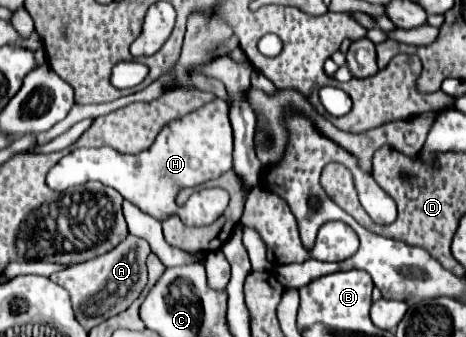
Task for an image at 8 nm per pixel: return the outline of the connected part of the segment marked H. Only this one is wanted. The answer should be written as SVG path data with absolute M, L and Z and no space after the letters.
M212 99L202 109L170 121L158 133L152 147L136 155L120 155L110 147L74 149L48 171L46 185L54 191L66 191L88 181L102 181L122 197L130 197L144 213L164 221L168 215L174 215L174 199L182 187L196 187L204 179L216 179L232 169L232 127L228 113L230 105L226 101Z

